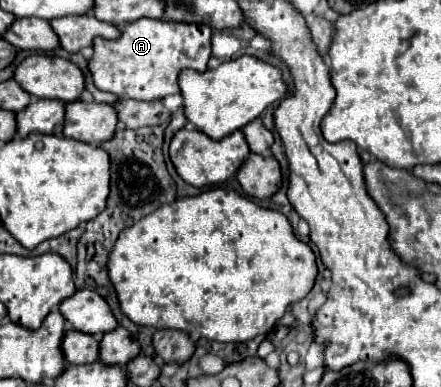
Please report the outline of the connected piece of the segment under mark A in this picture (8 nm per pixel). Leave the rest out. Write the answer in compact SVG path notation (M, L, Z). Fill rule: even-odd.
M140 18L136 22L128 22L120 30L120 38L116 40L94 38L94 54L88 60L88 70L98 90L116 94L118 98L160 100L164 96L180 92L180 88L176 86L180 70L206 70L208 58L212 56L210 36L212 30L204 24L180 24Z

